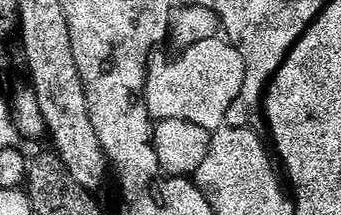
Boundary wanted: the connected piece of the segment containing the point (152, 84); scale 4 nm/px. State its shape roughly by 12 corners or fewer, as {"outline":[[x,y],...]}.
{"outline":[[216,35],[188,44],[158,77],[151,119],[224,128],[242,85],[238,49]]}

